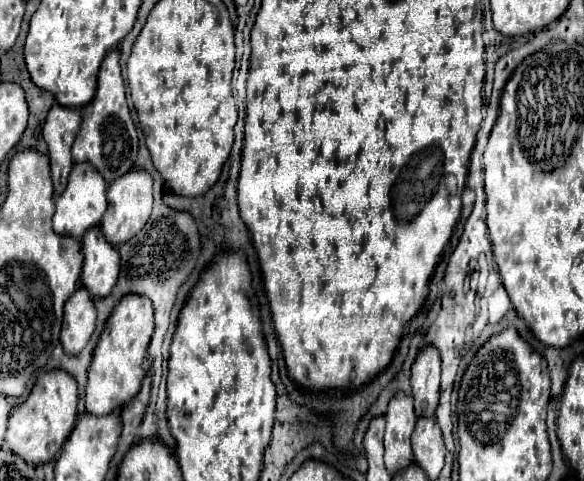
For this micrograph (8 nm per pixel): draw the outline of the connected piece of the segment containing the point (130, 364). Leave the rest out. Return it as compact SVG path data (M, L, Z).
M128 295L116 305L94 349L88 369L86 385L86 411L92 415L108 415L120 411L138 391L144 379L144 359L154 333L152 301L144 295Z

